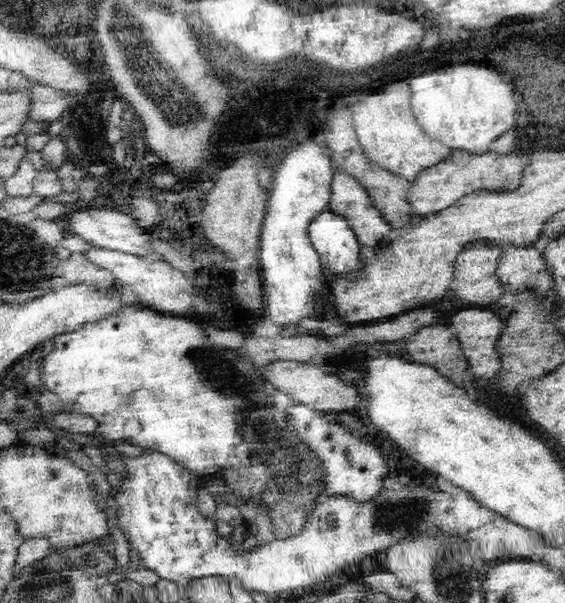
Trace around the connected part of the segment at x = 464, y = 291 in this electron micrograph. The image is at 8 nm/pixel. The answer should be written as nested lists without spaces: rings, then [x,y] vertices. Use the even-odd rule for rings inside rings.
[[[473,242],[455,260],[455,272],[451,280],[453,296],[465,302],[483,302],[485,306],[497,304],[503,296],[497,280],[503,248],[489,246],[487,242]]]

